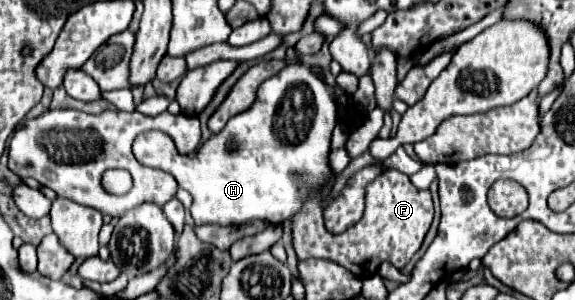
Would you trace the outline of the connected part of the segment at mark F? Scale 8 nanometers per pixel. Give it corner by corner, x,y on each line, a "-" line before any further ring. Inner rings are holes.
384,170
378,178
374,178
366,186
366,210
358,224
348,228
342,234
332,234
324,226
322,216
322,200
330,196
334,186
334,180
326,182
316,192
310,192
306,196
306,202
294,218
290,218
292,226
292,244
298,258
312,258
320,256
326,260
332,260
346,270
350,270
358,278
368,278
370,274
378,272
378,266
382,262
390,262
398,270
402,270
410,258
420,250
424,236
432,224
434,218
434,206
432,196
428,190
418,190
406,174
398,170

